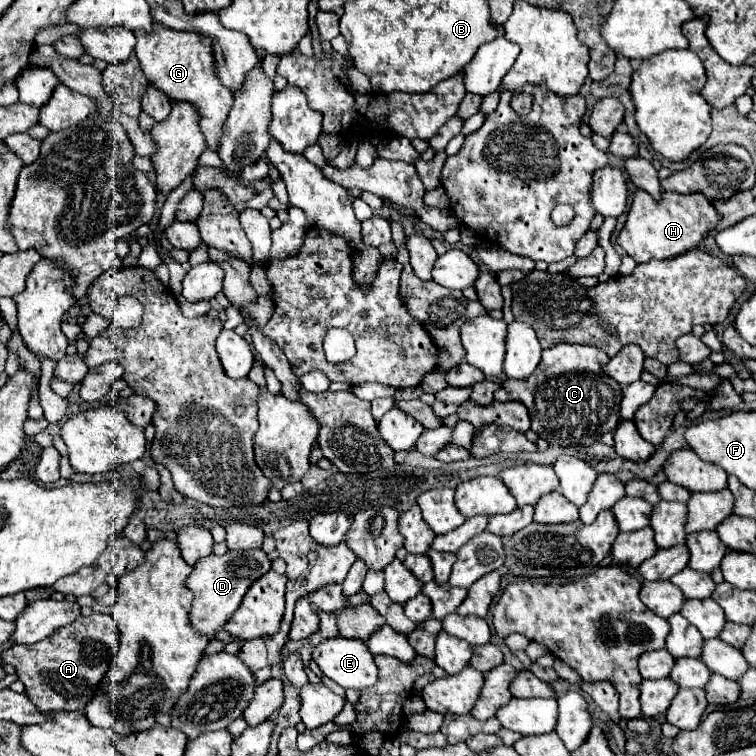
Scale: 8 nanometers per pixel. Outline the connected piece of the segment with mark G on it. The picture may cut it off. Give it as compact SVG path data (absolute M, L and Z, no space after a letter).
M155 24L151 32L135 32L135 38L135 54L149 84L167 94L173 102L183 100L193 104L199 114L199 128L207 140L207 148L217 152L223 134L223 122L233 106L233 92L223 86L215 74L211 40L195 32L179 32L159 24Z

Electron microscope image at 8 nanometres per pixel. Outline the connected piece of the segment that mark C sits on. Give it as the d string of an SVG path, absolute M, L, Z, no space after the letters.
M557 344L551 350L543 350L541 366L533 376L525 380L507 380L503 388L497 390L495 400L509 402L509 400L521 400L531 414L531 430L539 434L545 442L555 442L561 446L591 446L595 440L601 438L605 432L613 432L621 420L621 386L605 376L603 364L609 362L609 356L601 352L601 348L595 346L577 346L577 344Z

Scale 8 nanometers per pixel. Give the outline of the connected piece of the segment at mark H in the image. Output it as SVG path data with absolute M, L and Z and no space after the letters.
M637 190L633 196L631 210L627 214L627 222L617 238L617 244L637 262L649 262L651 258L657 260L669 260L677 258L699 244L707 238L707 234L719 224L721 216L713 208L709 200L701 194L673 194L673 192L663 192L663 200L657 202L653 200L645 190Z

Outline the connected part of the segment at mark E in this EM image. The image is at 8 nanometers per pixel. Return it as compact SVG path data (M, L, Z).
M343 636L327 638L313 648L319 670L341 688L365 690L377 682L377 666L367 644Z

